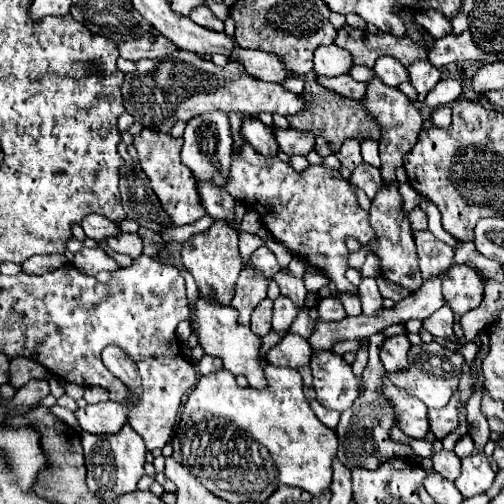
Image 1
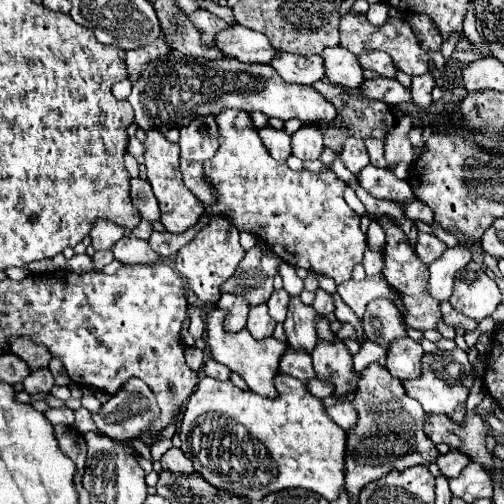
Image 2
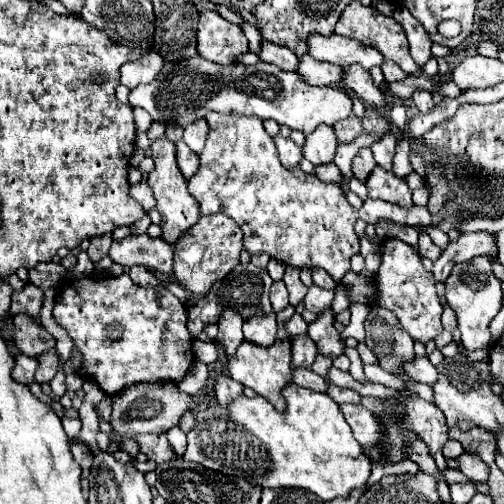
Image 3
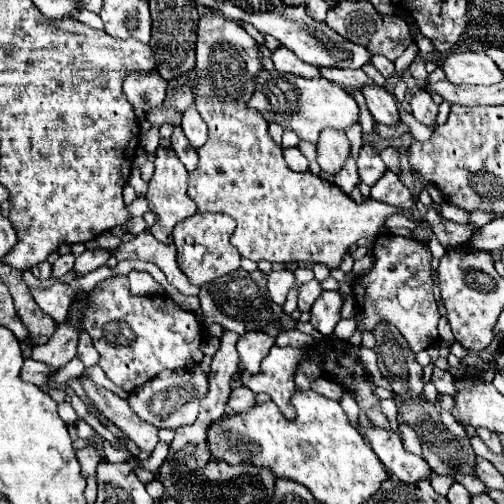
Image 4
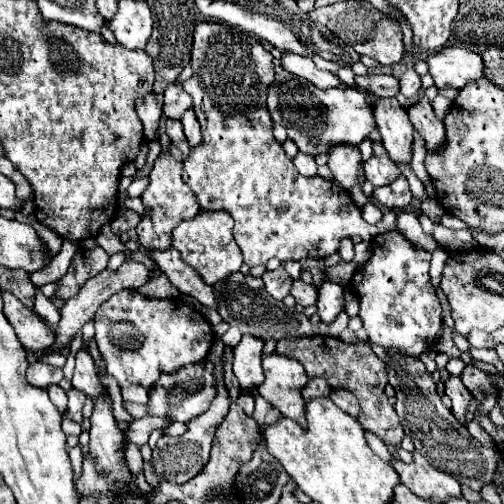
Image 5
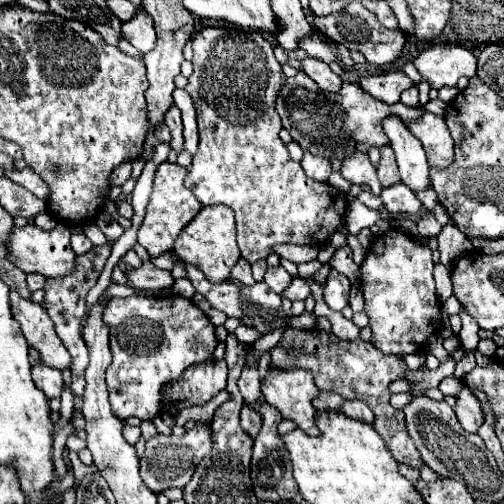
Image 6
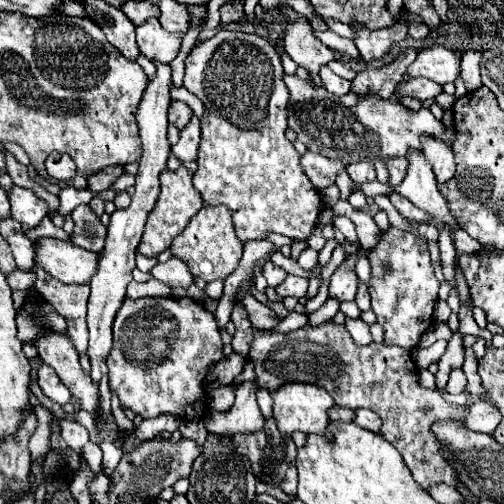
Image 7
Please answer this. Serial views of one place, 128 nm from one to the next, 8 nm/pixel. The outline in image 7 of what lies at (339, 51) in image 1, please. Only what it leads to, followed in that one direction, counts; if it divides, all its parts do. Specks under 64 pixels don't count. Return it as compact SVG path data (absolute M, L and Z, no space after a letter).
M410 152L406 156L406 160L408 160L408 174L402 180L402 184L396 186L394 190L398 194L406 196L418 208L428 210L428 214L434 216L438 222L450 224L452 230L460 228L448 210L446 198L440 196L440 192L438 192L436 176L434 176L428 160L424 160L424 154L422 152Z

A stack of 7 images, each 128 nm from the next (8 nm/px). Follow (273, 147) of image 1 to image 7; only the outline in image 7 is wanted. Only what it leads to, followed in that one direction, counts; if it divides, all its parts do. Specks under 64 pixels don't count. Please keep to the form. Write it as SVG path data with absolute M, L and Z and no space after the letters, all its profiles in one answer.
M306 152L302 156L302 168L306 170L306 176L312 180L312 184L318 190L324 190L334 184L336 174L344 168L344 164L336 160L328 160L326 156L320 156L314 152Z

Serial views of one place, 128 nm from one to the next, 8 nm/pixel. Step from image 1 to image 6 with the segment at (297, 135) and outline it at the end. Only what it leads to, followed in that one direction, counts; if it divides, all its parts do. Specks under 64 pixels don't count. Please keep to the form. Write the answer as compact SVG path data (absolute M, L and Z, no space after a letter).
M356 154L356 156L348 156L346 160L342 160L340 166L340 174L352 182L352 184L366 184L370 186L371 191L377 197L382 192L382 185L378 182L376 176L376 168L370 164L366 154Z

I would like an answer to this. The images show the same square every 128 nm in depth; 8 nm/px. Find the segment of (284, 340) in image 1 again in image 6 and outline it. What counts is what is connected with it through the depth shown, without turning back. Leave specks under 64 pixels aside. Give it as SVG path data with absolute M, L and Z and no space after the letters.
M346 400L340 408L342 408L342 412L344 412L346 416L350 416L350 418L364 420L364 422L368 422L368 424L372 424L372 420L374 420L372 410L370 410L362 400Z

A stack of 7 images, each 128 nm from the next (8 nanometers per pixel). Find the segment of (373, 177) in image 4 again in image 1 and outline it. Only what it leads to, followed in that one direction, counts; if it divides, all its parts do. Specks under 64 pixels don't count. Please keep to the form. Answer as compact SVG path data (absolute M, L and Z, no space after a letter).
M346 140L340 146L340 152L336 152L338 160L342 162L342 166L354 170L358 164L362 164L362 154L360 154L360 142L358 140Z

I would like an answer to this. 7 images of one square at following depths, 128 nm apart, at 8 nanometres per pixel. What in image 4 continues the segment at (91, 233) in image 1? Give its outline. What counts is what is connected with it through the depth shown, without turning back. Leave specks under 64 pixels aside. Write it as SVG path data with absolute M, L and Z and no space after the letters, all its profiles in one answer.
M96 248L96 250L86 250L84 254L80 254L76 258L76 264L74 264L74 272L76 276L82 276L82 274L88 274L96 268L100 268L102 264L106 264L106 260L110 258L112 254L108 250L102 250L102 248Z

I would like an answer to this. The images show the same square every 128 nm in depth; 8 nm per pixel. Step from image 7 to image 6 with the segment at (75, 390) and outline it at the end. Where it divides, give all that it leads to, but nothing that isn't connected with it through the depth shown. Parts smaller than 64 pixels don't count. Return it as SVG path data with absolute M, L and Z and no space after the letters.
M10 292L10 310L12 318L20 324L22 334L28 340L28 346L40 352L42 362L46 366L64 370L72 364L70 354L58 338L50 316L40 304L24 300L18 292Z

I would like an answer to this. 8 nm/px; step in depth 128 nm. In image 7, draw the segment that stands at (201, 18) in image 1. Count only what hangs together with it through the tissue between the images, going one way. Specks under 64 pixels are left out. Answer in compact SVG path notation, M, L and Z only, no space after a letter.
M220 30L214 38L194 46L186 58L184 88L196 94L206 106L204 116L200 118L202 142L196 158L198 170L194 172L192 184L206 204L224 204L232 210L234 228L242 244L248 240L262 240L272 232L288 236L290 240L306 240L318 224L320 214L326 210L320 192L300 168L300 154L284 136L288 128L288 88L282 78L284 70L280 54L266 38L256 34Z

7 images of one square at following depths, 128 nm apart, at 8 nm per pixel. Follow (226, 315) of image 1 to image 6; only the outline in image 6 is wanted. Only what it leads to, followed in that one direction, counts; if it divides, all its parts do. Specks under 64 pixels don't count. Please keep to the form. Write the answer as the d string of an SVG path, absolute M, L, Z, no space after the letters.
M270 368L262 382L262 394L268 404L280 410L282 418L294 420L308 436L318 436L318 428L314 426L316 410L312 406L318 388L308 370Z

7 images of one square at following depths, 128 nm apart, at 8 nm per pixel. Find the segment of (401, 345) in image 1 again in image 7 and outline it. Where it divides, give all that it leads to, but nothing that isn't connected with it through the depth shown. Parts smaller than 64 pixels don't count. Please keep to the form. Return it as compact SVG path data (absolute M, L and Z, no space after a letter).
M476 400L474 404L468 406L468 416L466 416L466 424L464 424L468 430L492 434L498 424L500 424L500 412L490 402Z

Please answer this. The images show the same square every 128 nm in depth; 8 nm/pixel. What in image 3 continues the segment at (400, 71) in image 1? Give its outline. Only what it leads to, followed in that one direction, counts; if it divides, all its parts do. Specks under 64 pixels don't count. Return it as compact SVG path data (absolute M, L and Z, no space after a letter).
M312 34L308 38L308 54L316 60L328 60L338 66L362 64L366 70L374 66L382 66L384 62L384 56L380 56L376 48L364 46L352 38L344 38L338 34L332 36Z

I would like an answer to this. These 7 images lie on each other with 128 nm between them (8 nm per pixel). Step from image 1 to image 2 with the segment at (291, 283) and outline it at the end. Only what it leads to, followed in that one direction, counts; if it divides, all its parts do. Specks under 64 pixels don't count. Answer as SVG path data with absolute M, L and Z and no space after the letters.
M290 296L290 308L288 308L288 318L284 322L286 338L292 348L304 348L306 352L312 352L316 348L318 336L316 336L316 322L320 314L314 312L312 306L306 306L300 302L298 296Z

